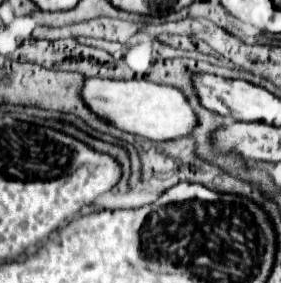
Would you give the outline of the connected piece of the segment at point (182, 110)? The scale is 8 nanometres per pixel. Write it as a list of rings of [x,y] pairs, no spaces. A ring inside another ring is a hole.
[[[98,77],[86,79],[82,85],[82,101],[94,115],[98,115],[98,119],[106,121],[108,125],[154,141],[184,137],[196,125],[196,115],[178,89],[150,81],[114,81]]]

